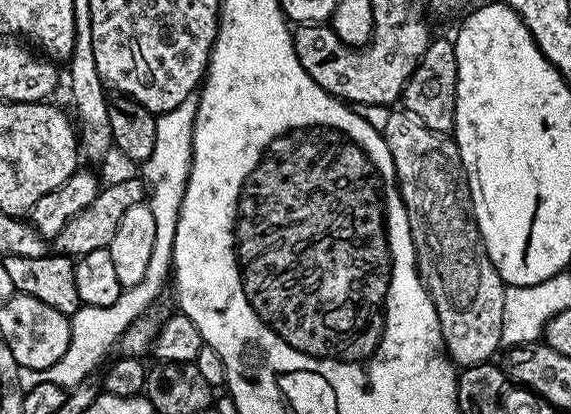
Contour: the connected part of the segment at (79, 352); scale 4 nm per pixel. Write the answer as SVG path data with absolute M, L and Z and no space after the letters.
M194 99L181 102L181 106L177 106L168 112L160 112L157 116L157 142L153 145L153 154L149 154L149 158L142 161L141 173L142 179L149 185L149 203L153 210L154 237L153 237L153 254L150 255L149 266L145 272L145 279L137 286L132 288L124 288L121 295L117 298L117 302L113 302L113 306L102 308L101 306L83 306L74 316L70 317L71 321L71 345L69 350L65 350L65 354L53 366L49 366L45 370L33 370L25 368L20 371L19 377L23 383L24 389L37 386L41 382L53 382L53 386L61 386L65 390L75 387L86 376L92 375L96 371L94 369L106 358L107 355L118 345L126 330L135 320L142 317L147 307L154 302L159 296L159 287L163 282L168 281L169 275L172 273L171 259L173 258L173 250L175 249L175 239L177 238L177 224L179 215L181 214L181 202L185 198L185 190L189 182L191 174L191 143L193 142L193 126L195 125L195 106Z

